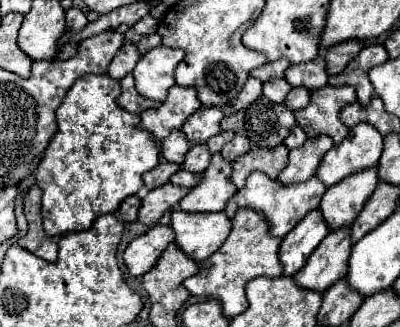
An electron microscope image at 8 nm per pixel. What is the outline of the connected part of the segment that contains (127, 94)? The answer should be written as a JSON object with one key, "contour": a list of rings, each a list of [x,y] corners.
{"contour":[[[128,73],[120,83],[122,83],[122,93],[120,93],[120,97],[118,97],[116,101],[118,101],[118,105],[120,105],[122,109],[126,109],[126,111],[130,111],[130,113],[142,113],[142,111],[146,111],[146,109],[152,109],[152,107],[158,107],[158,105],[160,105],[160,103],[156,103],[156,101],[152,101],[152,99],[142,97],[142,95],[134,89],[134,77],[132,77],[132,73]]]}

